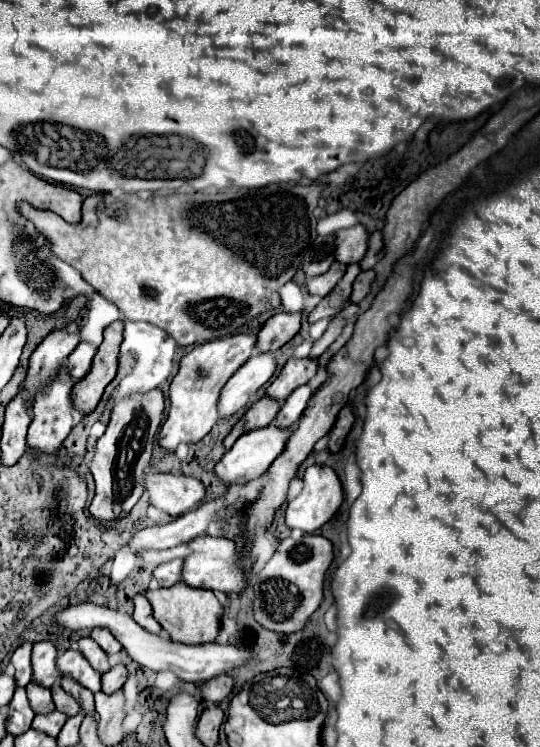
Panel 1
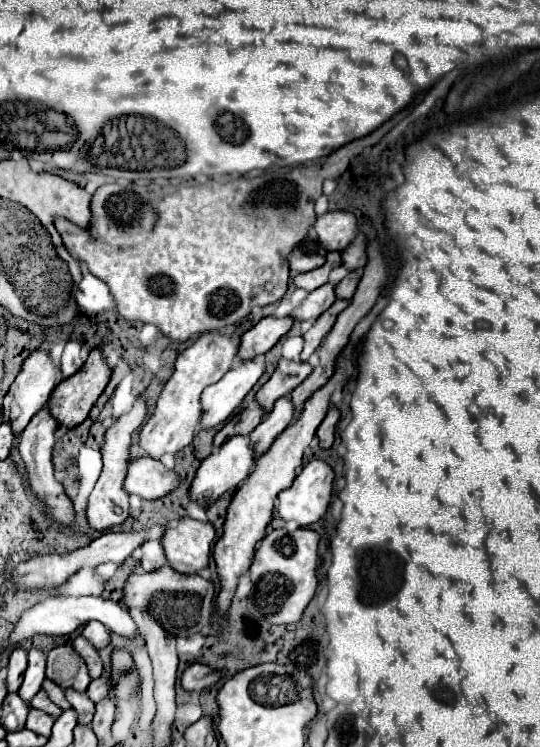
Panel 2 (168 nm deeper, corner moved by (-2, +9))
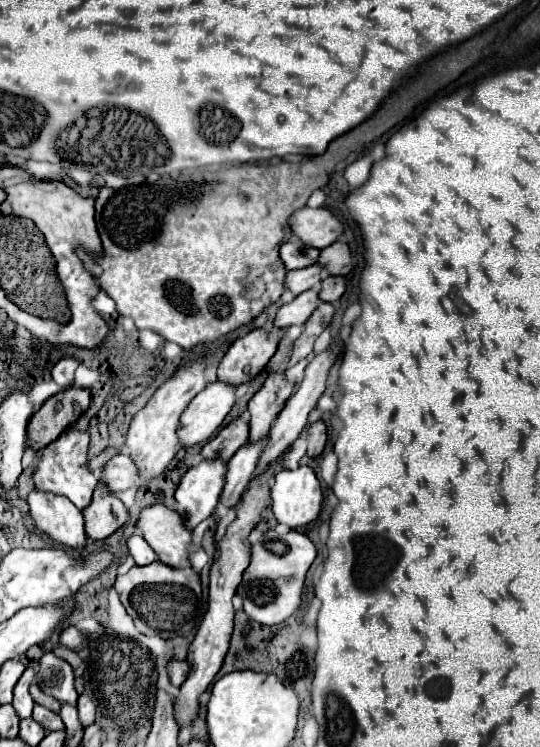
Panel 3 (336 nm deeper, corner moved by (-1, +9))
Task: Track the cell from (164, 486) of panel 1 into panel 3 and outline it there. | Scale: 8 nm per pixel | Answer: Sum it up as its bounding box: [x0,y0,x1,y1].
[100,455,138,493]

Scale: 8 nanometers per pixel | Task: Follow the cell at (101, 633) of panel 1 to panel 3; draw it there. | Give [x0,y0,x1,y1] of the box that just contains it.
[60,627,86,651]

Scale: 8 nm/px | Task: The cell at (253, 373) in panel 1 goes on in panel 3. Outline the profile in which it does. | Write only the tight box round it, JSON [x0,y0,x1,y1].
[178,381,236,447]

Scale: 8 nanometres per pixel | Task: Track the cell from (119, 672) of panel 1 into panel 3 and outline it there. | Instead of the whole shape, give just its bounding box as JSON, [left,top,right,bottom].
[78,693,96,727]

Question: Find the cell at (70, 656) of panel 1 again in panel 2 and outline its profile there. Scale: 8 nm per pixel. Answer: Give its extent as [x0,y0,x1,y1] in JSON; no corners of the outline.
[47,643,91,691]

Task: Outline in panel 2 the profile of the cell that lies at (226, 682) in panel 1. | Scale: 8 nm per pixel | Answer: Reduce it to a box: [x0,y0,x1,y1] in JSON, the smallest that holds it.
[181,663,221,691]

